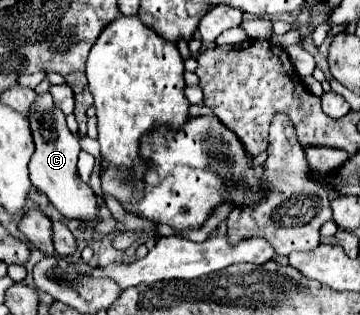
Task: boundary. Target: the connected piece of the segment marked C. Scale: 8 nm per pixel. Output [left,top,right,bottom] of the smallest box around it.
[29,93,97,219]

